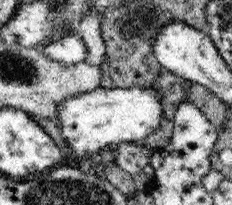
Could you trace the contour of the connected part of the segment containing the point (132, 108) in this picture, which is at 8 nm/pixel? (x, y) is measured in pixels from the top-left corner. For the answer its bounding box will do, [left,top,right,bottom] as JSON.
[58,86,162,162]

